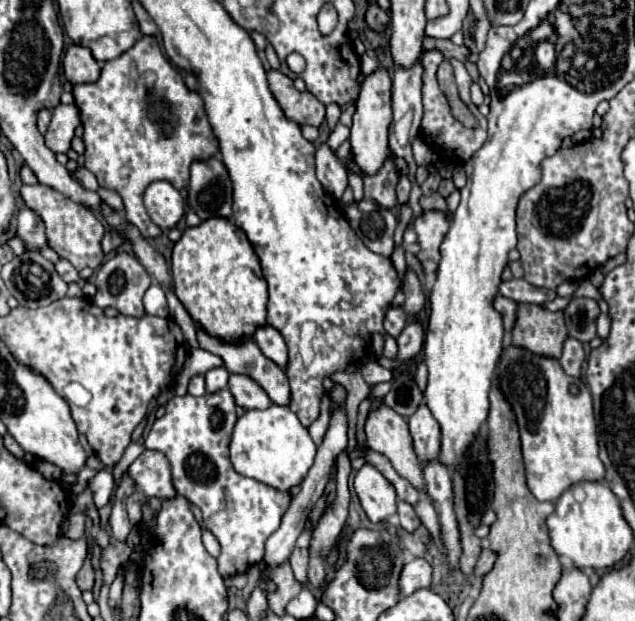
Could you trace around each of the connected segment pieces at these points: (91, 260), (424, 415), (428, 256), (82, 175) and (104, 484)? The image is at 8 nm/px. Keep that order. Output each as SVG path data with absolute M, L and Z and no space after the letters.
M24 185L20 189L22 199L28 209L32 209L46 225L46 237L48 245L66 261L70 261L78 271L84 267L96 269L104 261L104 253L100 249L100 239L104 235L102 221L84 205L78 205L58 193L56 189L50 189L48 185Z
M424 403L408 417L408 425L410 425L410 433L414 439L414 447L416 447L420 463L438 459L442 433L440 433L438 421L432 417L430 409Z
M422 211L422 215L414 219L414 231L418 233L420 243L418 259L426 273L438 269L438 249L448 227L450 219L444 211Z
M78 167L78 169L74 171L74 177L80 181L80 185L82 185L84 189L98 191L98 181L96 181L96 177L94 177L86 167Z
M104 469L98 471L96 477L90 481L90 487L92 487L92 493L94 493L96 509L102 509L108 503L112 491L114 491L114 477L112 477L112 473L104 471Z

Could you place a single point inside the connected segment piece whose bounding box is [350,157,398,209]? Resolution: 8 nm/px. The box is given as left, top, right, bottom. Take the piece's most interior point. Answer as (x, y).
(380, 188)

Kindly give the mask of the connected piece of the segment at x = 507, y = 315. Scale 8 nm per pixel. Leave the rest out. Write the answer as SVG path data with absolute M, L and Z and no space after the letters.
M496 295L496 299L494 299L494 309L502 315L504 329L506 329L506 331L512 331L512 325L514 325L514 319L516 319L516 301L510 301L508 297Z

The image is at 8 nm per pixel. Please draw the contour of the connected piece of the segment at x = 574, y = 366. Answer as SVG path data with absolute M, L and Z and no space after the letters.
M568 337L564 341L564 349L562 349L562 355L560 355L560 365L562 369L572 375L572 377L580 377L580 371L582 371L582 363L584 363L584 349L582 349L582 343L574 337Z

